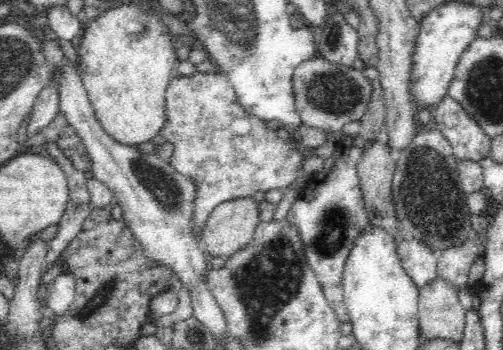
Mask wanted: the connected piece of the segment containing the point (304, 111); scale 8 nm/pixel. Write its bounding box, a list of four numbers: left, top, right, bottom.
[291,54,372,133]

